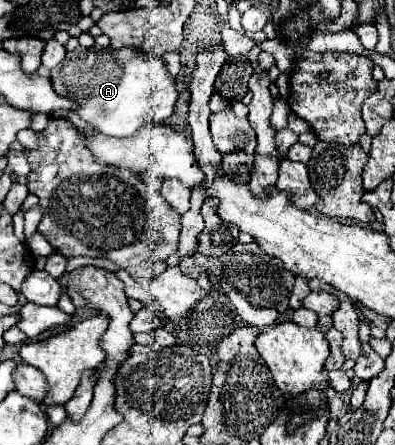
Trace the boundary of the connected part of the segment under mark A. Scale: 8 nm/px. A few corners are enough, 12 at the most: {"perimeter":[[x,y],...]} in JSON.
{"perimeter":[[78,47],[50,69],[58,95],[108,137],[174,113],[162,59]]}

